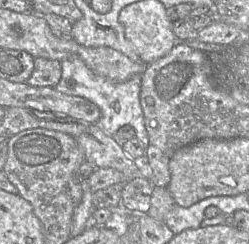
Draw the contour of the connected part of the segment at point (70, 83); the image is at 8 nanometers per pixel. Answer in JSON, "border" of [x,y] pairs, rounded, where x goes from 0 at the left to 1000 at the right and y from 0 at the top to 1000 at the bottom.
{"border":[[[285,230],[245,250],[249,307],[217,357],[245,381],[321,393],[386,426],[406,480],[386,504],[434,557],[450,557],[498,512],[522,512],[542,533],[542,561],[566,582],[586,627],[598,561],[582,525],[578,471],[562,426],[566,303],[542,303],[498,336],[450,336],[382,303],[313,230]]]}

